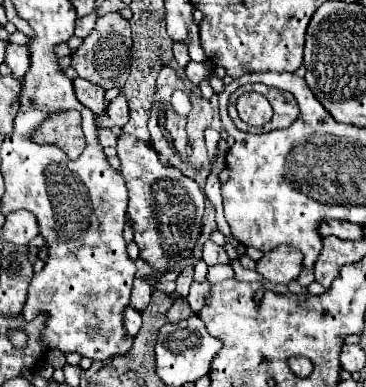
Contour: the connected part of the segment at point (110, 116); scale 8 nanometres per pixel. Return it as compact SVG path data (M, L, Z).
M118 95L104 111L102 117L98 117L100 129L120 129L128 121L128 103L124 95Z

